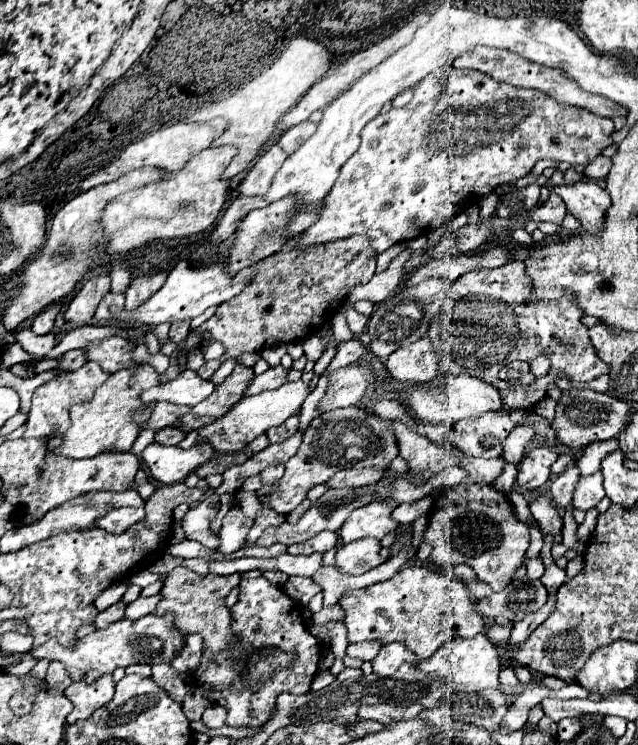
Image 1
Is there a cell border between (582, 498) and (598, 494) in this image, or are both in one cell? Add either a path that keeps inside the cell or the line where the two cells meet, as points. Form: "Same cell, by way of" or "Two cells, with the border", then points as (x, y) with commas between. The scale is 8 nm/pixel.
Same cell, by way of (587, 487)

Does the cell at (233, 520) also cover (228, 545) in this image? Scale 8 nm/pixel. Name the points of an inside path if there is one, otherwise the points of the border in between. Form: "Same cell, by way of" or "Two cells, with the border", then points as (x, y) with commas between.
Same cell, by way of (233, 532)

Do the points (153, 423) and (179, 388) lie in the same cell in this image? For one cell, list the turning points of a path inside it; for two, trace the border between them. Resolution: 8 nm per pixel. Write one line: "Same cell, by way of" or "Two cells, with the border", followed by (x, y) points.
Two cells, with the border (155, 402), (169, 401), (170, 403), (177, 403), (180, 405), (189, 405), (191, 408)

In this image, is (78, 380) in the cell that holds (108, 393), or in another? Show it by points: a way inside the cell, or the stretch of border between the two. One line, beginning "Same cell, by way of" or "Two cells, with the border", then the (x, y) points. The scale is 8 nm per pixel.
Two cells, with the border (61, 436), (71, 427), (71, 408), (74, 405), (91, 401), (98, 387), (101, 387), (111, 374)

